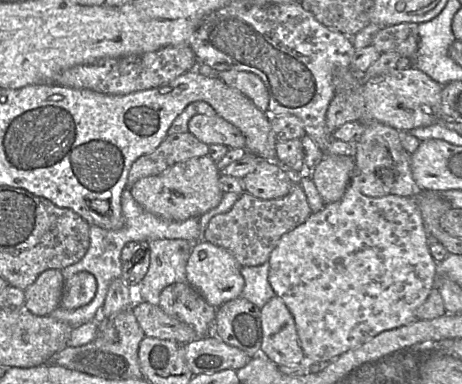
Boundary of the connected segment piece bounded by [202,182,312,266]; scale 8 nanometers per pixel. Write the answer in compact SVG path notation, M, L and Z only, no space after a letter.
M294 182L289 193L281 198L260 199L244 191L229 211L210 219L202 240L227 250L240 266L259 266L268 261L280 238L304 223L311 214L299 182Z

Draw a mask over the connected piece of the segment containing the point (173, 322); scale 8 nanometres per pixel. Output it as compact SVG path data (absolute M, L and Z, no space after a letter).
M143 301L130 308L145 336L188 344L198 339L192 326L166 314L158 305Z

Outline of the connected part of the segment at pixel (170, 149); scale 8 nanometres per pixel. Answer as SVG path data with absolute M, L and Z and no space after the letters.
M190 132L167 135L151 153L137 158L128 173L127 189L137 180L157 175L166 168L191 158L208 156L209 145Z

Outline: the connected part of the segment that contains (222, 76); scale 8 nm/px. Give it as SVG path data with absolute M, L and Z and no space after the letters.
M220 71L216 76L225 84L233 87L247 96L257 108L268 116L269 94L263 81L254 73L248 71Z

